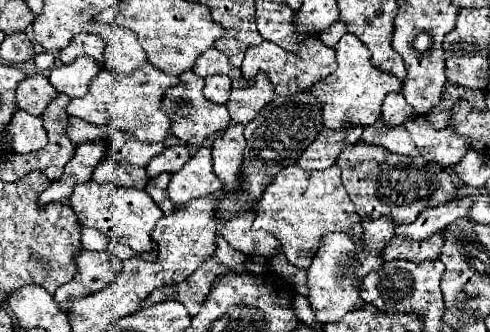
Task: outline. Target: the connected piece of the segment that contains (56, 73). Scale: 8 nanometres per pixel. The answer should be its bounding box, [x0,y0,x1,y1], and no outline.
[51,57,101,97]

